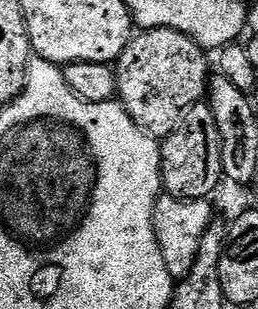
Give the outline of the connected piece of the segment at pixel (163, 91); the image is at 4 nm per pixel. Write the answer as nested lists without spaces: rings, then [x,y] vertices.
[[[144,30],[136,33],[127,43],[123,55],[117,60],[119,93],[122,105],[128,114],[156,139],[162,140],[181,125],[184,114],[193,106],[204,101],[208,93],[209,71],[207,72],[208,51],[194,38],[176,30]]]

